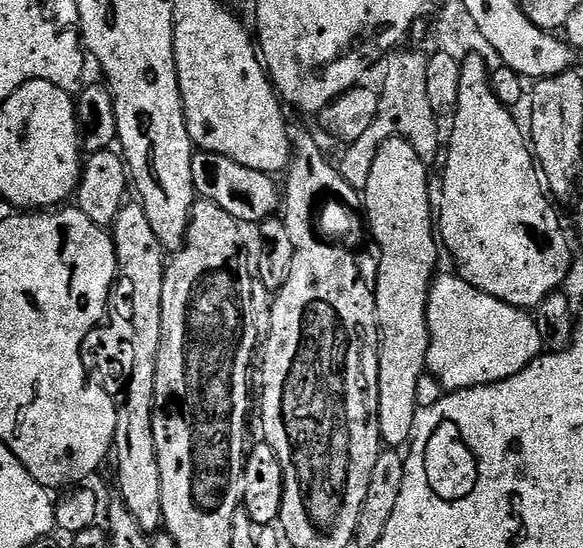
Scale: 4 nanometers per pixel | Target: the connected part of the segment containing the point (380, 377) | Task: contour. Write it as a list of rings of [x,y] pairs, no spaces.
[[[388,139],[375,153],[363,192],[368,230],[373,232],[380,227],[389,227],[389,243],[383,244],[379,250],[379,262],[375,268],[379,332],[379,350],[375,355],[375,386],[379,389],[378,427],[381,442],[389,449],[404,448],[412,440],[419,410],[417,382],[426,370],[429,333],[425,314],[429,287],[438,270],[437,247],[439,251],[435,207],[429,204],[429,171],[419,153],[415,153],[407,141]]]

